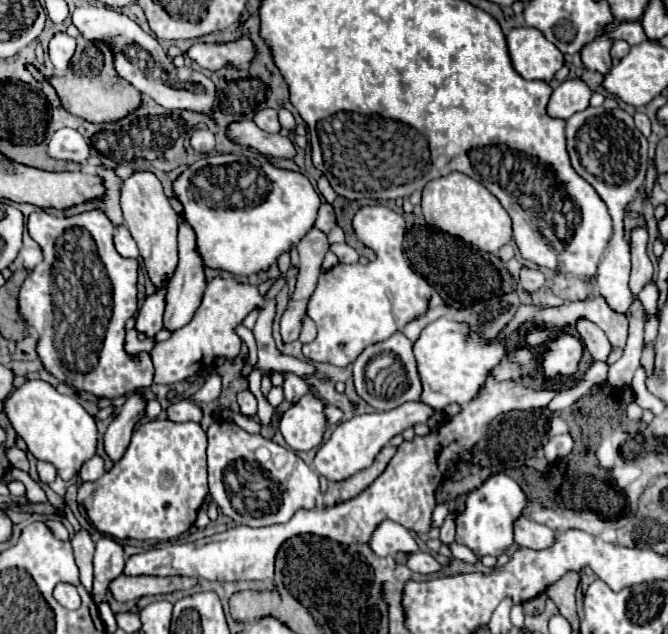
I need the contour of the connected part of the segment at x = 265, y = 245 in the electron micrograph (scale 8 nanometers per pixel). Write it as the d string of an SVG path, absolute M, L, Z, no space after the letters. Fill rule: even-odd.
M249 155L249 173L255 173L251 187L247 185L247 181L241 181L239 185L235 181L225 179L225 169L217 175L217 165L209 159L211 157L199 159L193 167L181 173L173 181L173 195L183 205L183 221L195 231L195 249L203 261L203 267L229 271L239 277L249 277L251 273L267 269L283 251L303 239L303 235L315 223L321 199L305 175L283 171L273 165L263 165L267 161L259 157ZM259 165L263 165L263 173L257 171Z

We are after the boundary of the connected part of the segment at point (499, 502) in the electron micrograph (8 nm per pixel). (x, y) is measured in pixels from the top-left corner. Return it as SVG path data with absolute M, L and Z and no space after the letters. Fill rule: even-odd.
M505 473L491 475L481 487L471 491L465 501L465 511L457 513L455 541L469 547L477 557L499 557L513 543L513 521L521 515L527 499L521 487Z

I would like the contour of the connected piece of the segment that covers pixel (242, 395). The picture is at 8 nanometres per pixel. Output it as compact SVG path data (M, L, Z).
M249 389L237 393L237 403L239 403L243 415L256 415L257 399L255 399L255 395L253 395Z

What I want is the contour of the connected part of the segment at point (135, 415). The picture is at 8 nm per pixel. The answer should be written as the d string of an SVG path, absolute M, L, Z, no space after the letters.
M137 391L129 395L127 403L121 407L121 411L115 415L111 425L107 427L103 443L105 443L105 453L113 463L117 463L125 455L133 429L143 417L143 409L145 409L145 401L141 399L141 393Z

